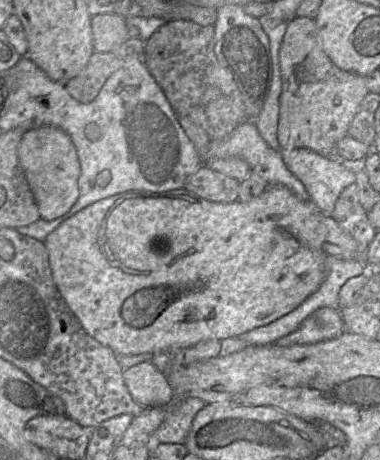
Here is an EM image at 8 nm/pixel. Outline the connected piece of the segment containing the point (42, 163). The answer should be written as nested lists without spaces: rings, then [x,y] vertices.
[[[55,126],[27,130],[18,144],[17,156],[33,193],[40,219],[50,221],[66,214],[79,196],[80,164],[70,136]]]

